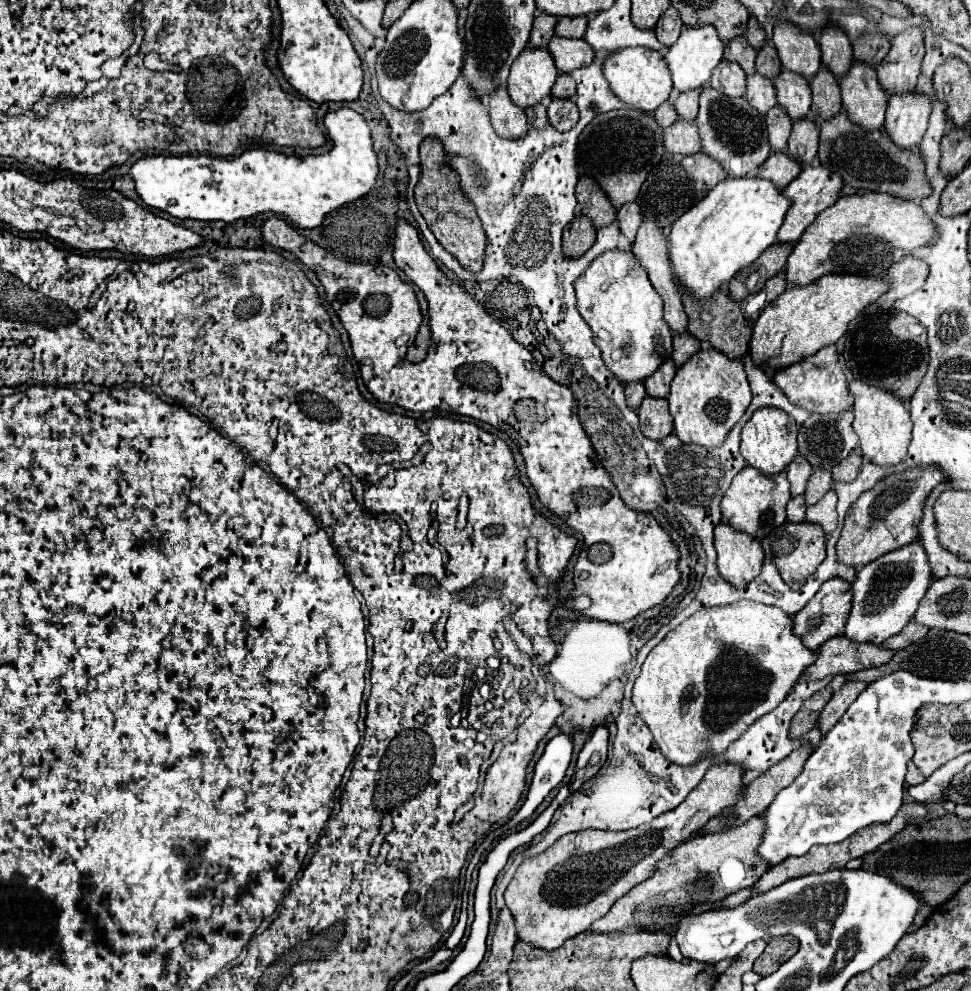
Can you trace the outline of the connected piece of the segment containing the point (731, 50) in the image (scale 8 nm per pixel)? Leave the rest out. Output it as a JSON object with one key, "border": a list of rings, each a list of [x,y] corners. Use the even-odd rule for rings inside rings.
{"border":[[[745,36],[733,38],[727,46],[725,46],[725,60],[729,62],[737,62],[745,74],[753,74],[755,72],[755,50],[751,48],[751,44],[747,42]]]}

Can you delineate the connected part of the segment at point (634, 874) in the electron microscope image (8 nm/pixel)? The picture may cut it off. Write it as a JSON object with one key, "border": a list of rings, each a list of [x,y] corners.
{"border":[[[733,764],[713,766],[677,808],[657,816],[657,820],[641,828],[625,832],[581,830],[565,834],[543,854],[525,858],[505,890],[505,904],[515,918],[519,940],[541,950],[555,950],[565,940],[585,932],[635,884],[649,878],[657,860],[689,840],[709,818],[739,800],[743,792],[741,772],[743,770]]]}

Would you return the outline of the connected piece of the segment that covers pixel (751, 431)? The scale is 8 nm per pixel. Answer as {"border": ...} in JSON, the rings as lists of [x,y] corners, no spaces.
{"border":[[[761,408],[743,426],[741,456],[749,466],[761,470],[765,476],[783,472],[789,466],[789,462],[795,458],[795,454],[797,454],[797,428],[795,428],[795,422],[783,410]]]}

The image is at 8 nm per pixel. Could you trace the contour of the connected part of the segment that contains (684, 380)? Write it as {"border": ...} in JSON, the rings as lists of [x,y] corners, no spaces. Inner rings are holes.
{"border":[[[713,348],[693,354],[677,370],[667,402],[675,424],[675,436],[683,444],[699,444],[705,448],[721,446],[751,402],[751,390],[745,378],[743,362],[729,360],[725,354]]]}

